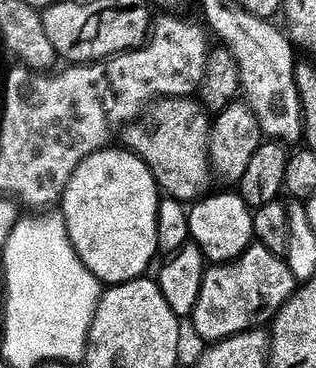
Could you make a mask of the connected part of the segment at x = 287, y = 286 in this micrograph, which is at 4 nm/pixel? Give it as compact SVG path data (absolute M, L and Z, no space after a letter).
M253 245L229 263L218 263L209 266L204 273L202 281L202 293L198 293L198 305L190 317L190 323L196 330L196 335L200 339L205 339L205 344L211 345L221 343L223 339L234 337L238 333L255 331L271 324L279 313L288 303L288 299L298 289L298 284L294 273L290 273L287 258L270 253L270 249L259 245Z

